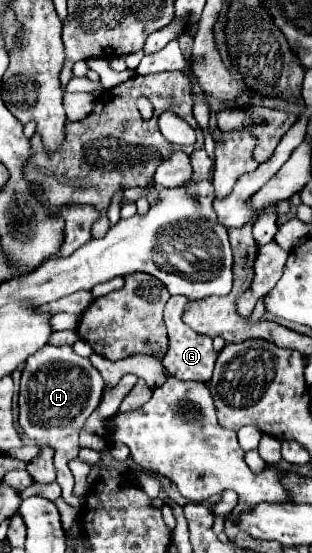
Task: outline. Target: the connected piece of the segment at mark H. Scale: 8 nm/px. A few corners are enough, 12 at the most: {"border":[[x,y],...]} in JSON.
{"border":[[68,345],[22,371],[20,427],[56,451],[62,499],[80,509],[68,461],[104,381]]}

